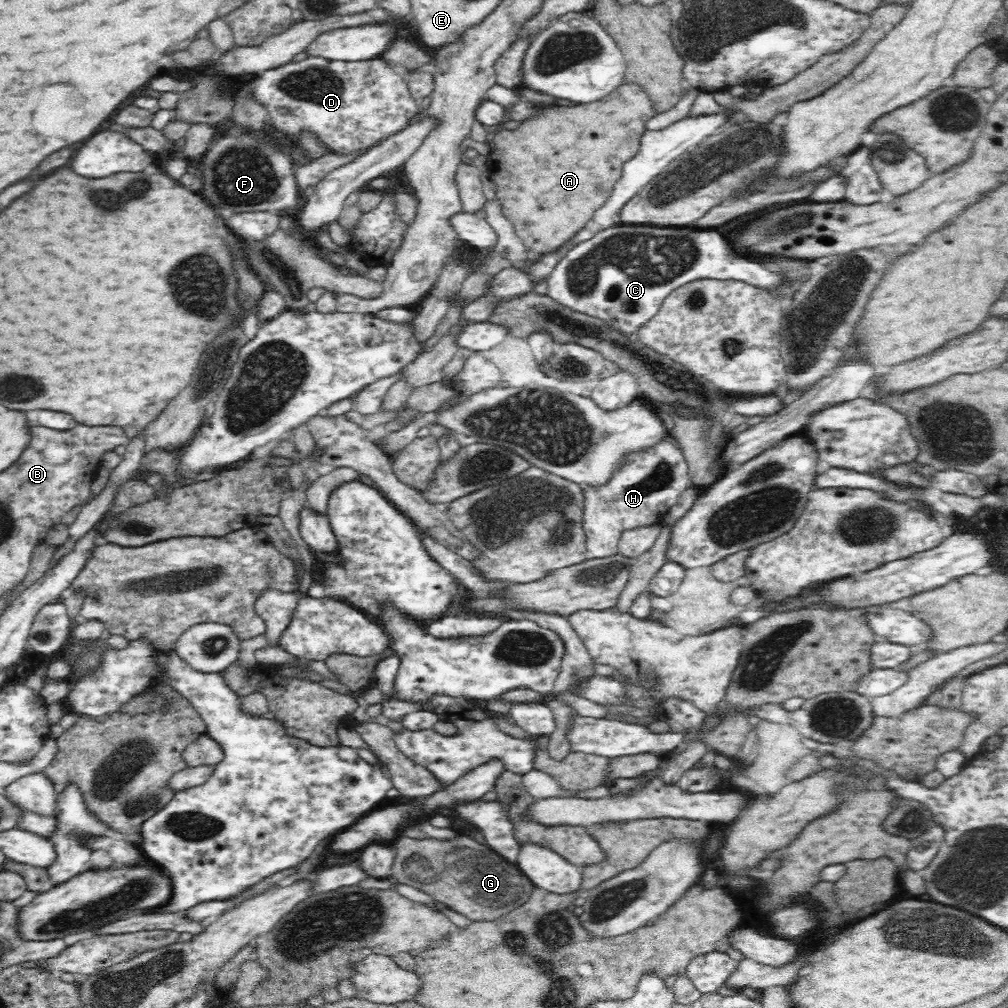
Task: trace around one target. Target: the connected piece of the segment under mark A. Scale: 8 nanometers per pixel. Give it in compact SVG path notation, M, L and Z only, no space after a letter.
M609 92L605 97L600 98L600 100L595 100L591 103L583 105L576 104L574 106L558 106L552 104L548 105L548 108L541 108L541 112L544 112L544 116L536 116L536 128L526 128L526 124L530 124L530 122L526 122L516 129L498 131L494 135L494 138L492 138L493 148L487 154L487 165L488 175L496 184L496 196L504 206L504 215L514 225L518 236L522 238L525 244L524 249L544 255L548 254L548 252L565 253L567 250L564 249L564 246L568 246L568 242L576 236L579 230L584 228L585 224L593 217L594 212L598 211L605 203L608 203L610 191L613 189L616 180L620 178L621 164L627 161L638 150L639 136L646 131L646 122L650 118L638 112L636 102L630 102L628 98L616 96L612 92Z

